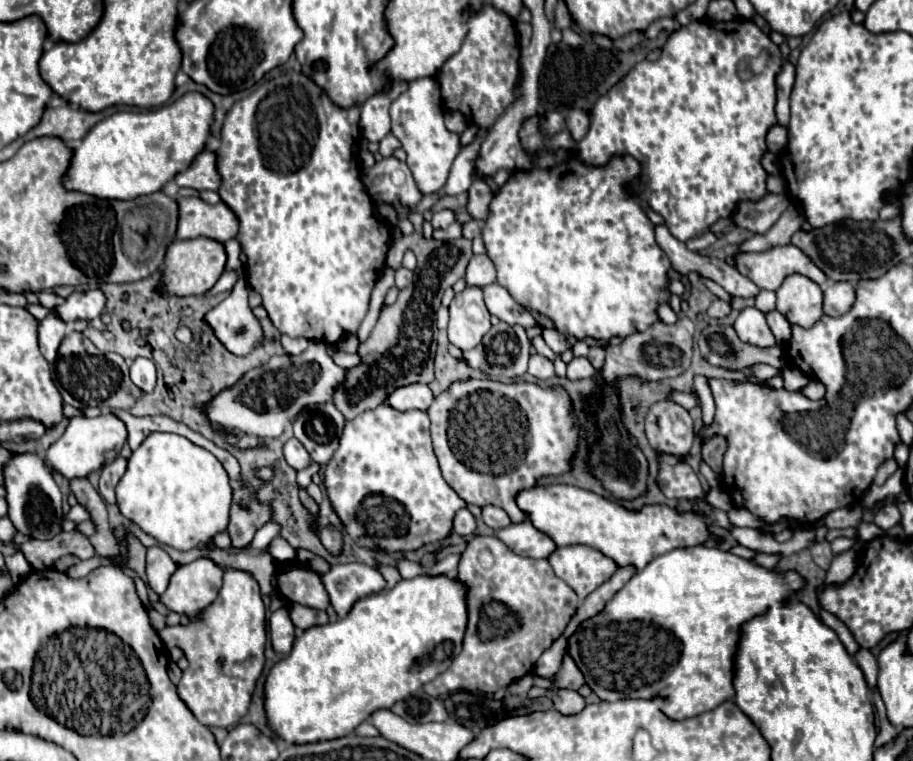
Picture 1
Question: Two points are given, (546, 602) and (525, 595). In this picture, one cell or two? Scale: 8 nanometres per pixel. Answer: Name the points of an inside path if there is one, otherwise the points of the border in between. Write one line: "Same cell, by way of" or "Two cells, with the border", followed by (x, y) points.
Same cell, by way of (537, 595)

